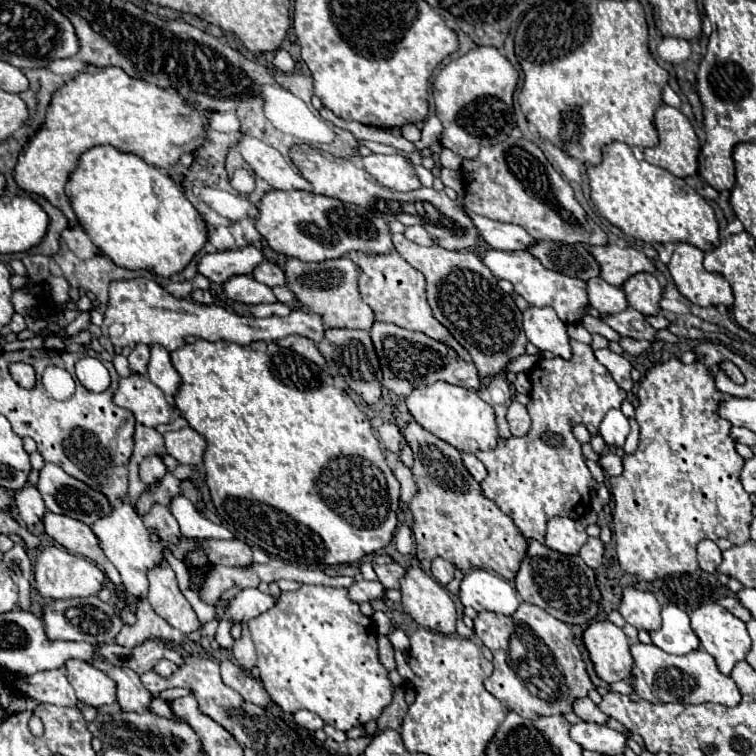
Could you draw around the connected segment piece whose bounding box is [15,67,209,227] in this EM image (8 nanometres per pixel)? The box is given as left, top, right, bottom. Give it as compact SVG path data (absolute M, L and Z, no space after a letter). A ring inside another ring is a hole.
M103 67L95 73L81 73L77 79L65 83L55 95L49 105L47 117L43 127L35 133L35 137L27 143L27 147L19 153L19 163L15 167L15 181L29 193L41 195L49 199L55 207L59 207L65 217L71 221L73 227L81 227L79 219L75 217L71 203L65 195L65 183L69 175L75 171L79 163L79 155L97 145L113 145L119 151L135 153L145 163L169 169L179 163L183 153L193 153L207 137L209 119L203 117L191 103L181 97L177 89L161 89L153 83L129 77L121 67Z

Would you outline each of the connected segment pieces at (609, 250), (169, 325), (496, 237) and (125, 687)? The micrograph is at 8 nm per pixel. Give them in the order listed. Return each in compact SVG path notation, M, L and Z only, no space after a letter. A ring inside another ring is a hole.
M603 245L589 247L589 251L601 265L601 277L615 287L623 287L623 283L637 273L657 273L655 263L631 247Z
M137 277L137 279L113 281L109 285L109 303L107 303L101 331L117 347L125 347L125 345L135 347L137 343L145 343L145 345L163 345L167 351L175 351L183 347L185 337L199 337L205 341L225 339L243 347L253 341L279 341L287 335L303 335L319 343L325 337L327 325L323 323L321 315L311 313L311 311L301 311L301 309L291 311L287 317L267 317L267 319L235 315L217 305L201 305L191 299L177 299L153 279ZM113 323L123 325L121 337L111 337L107 333L107 329Z
M469 213L475 227L479 229L479 235L493 247L501 251L525 251L529 245L535 245L537 241L529 237L529 233L519 227L519 225L507 225L507 223L497 223L487 217Z
M93 659L91 665L105 671L115 683L117 683L117 701L123 707L123 711L135 711L135 713L149 713L153 695L141 685L139 675L129 667L113 667L111 663L105 663L101 659Z

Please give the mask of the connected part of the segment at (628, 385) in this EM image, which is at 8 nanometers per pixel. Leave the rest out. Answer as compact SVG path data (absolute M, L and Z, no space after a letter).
M597 349L595 359L609 369L609 373L613 375L613 379L617 381L617 385L623 391L631 393L631 389L633 389L633 379L629 375L631 373L631 363L623 355L613 353L611 349Z

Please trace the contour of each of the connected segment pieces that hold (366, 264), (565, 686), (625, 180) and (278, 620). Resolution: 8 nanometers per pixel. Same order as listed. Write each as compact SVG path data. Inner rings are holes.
M353 251L353 253L349 253L349 257L361 267L361 277L359 277L361 297L375 311L377 321L395 323L395 325L411 329L411 331L421 331L427 337L453 347L461 359L471 361L467 349L461 347L455 341L455 337L433 317L433 311L429 309L427 295L425 295L425 277L421 271L417 271L413 265L409 265L397 251L393 251L389 255L373 255L373 257Z
M521 603L511 617L483 611L475 619L475 635L493 653L491 663L495 669L485 681L487 691L509 711L527 719L565 715L573 709L577 697L587 697L595 687L571 629L535 605Z
M611 143L601 151L603 159L599 165L587 167L589 187L591 187L591 201L599 209L599 213L615 227L619 227L625 235L631 235L635 239L641 239L645 243L691 243L699 247L701 251L713 249L713 245L719 243L719 225L715 219L713 209L707 205L707 201L689 187L683 179L671 175L665 169L659 169L647 161L639 161L631 147L625 143Z
M301 585L295 591L281 591L275 605L247 621L251 639L257 649L257 667L261 683L269 697L289 713L307 709L317 713L327 725L347 733L351 727L375 721L393 701L393 683L389 671L381 665L377 653L377 633L371 617L359 611L359 605L349 599L345 587Z

